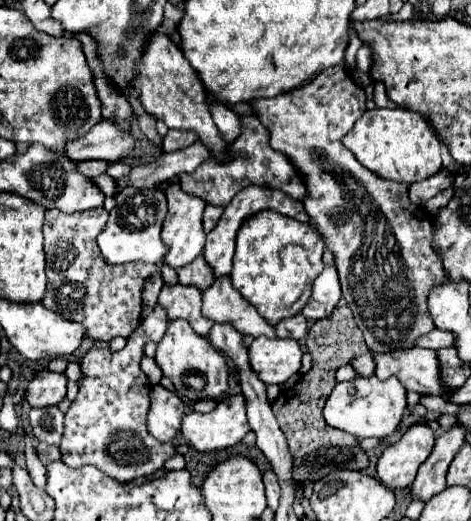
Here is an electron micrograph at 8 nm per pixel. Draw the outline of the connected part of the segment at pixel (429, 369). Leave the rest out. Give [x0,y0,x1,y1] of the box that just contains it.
[374,347,454,401]

